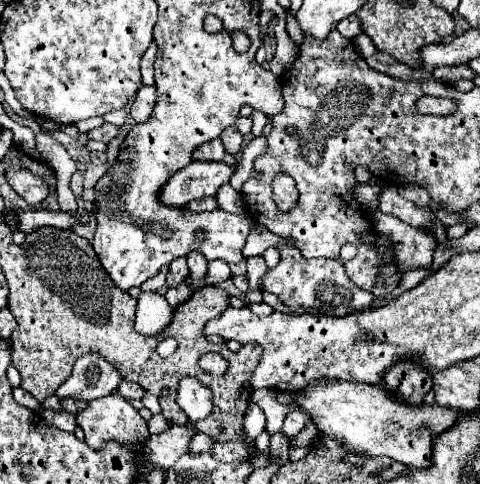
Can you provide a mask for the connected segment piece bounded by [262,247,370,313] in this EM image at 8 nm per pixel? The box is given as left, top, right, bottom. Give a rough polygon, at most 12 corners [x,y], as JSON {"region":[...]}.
{"region":[[280,247],[264,277],[290,309],[370,305],[342,261]]}

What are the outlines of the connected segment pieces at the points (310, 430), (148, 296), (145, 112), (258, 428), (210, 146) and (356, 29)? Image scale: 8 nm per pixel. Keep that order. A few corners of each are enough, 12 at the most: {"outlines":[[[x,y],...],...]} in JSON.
{"outlines":[[[308,425],[294,437],[292,447],[310,447],[318,437]],[[140,293],[136,331],[160,335],[174,309],[158,293]],[[142,85],[130,111],[146,121],[156,103],[156,85]],[[256,403],[244,417],[246,437],[254,441],[266,425]],[[220,139],[196,147],[196,161],[222,161]],[[356,15],[336,27],[344,37],[354,39],[362,29]]]}

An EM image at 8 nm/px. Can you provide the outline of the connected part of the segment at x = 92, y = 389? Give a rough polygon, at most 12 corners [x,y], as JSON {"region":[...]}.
{"region":[[100,353],[76,359],[56,395],[92,401],[120,385],[120,371]]}

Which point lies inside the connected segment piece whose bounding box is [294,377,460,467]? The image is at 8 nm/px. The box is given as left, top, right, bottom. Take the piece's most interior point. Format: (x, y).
(365, 419)

